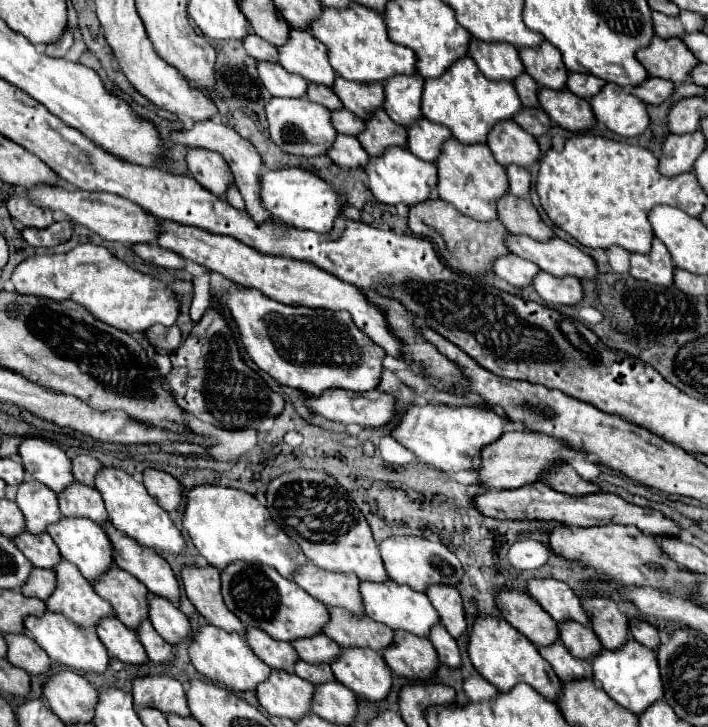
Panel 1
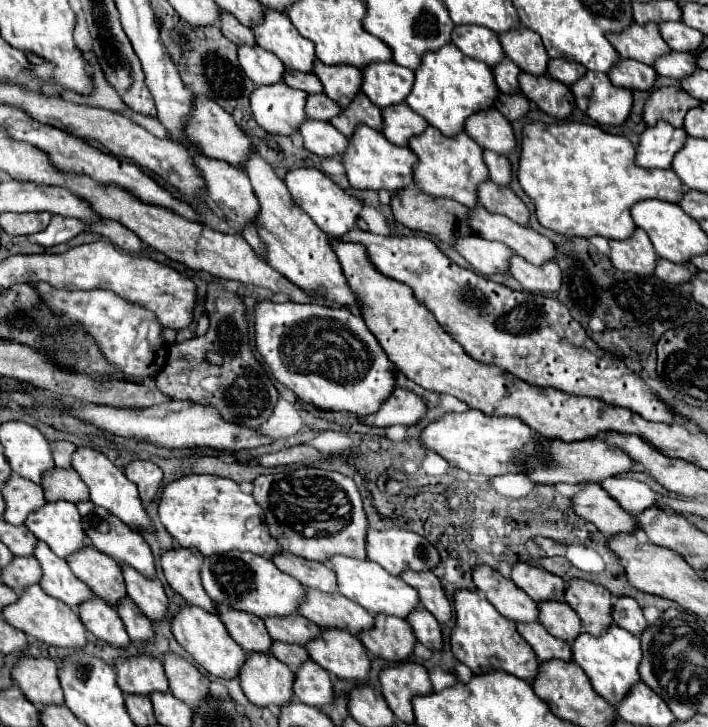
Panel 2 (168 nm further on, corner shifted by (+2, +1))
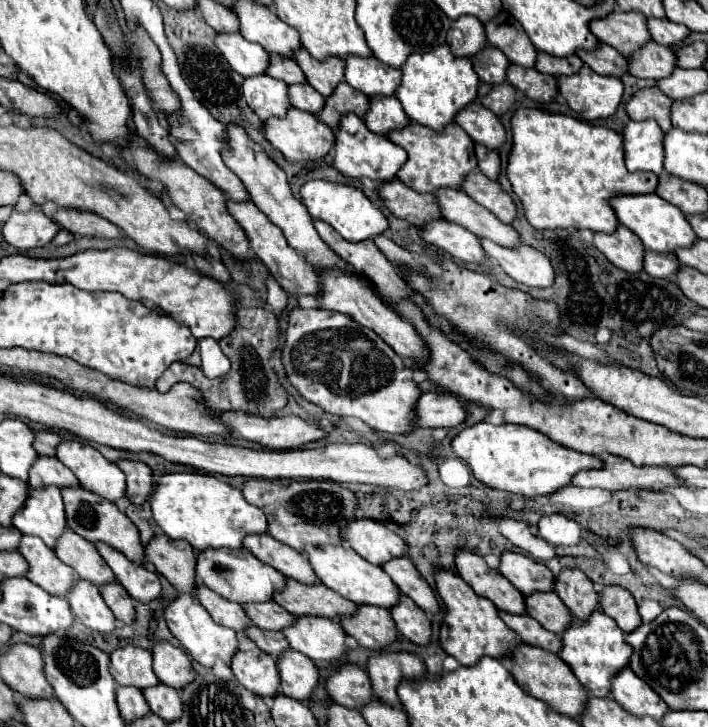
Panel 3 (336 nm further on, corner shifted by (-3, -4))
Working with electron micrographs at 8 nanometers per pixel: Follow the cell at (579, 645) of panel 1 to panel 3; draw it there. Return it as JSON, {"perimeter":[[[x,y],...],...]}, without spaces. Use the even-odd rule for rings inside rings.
{"perimeter":[[[553,590],[525,596],[525,612],[535,618],[545,630],[555,634],[563,634],[571,620],[571,612]]]}

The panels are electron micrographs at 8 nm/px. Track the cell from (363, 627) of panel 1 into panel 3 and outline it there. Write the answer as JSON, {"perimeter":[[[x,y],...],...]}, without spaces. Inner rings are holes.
{"perimeter":[[[293,578],[285,580],[285,588],[275,592],[273,600],[293,616],[325,616],[337,620],[341,614],[353,614],[355,604],[335,594],[323,584],[301,584]]]}

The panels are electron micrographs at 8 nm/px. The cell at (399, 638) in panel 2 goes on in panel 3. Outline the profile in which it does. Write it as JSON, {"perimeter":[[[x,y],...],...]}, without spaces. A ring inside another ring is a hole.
{"perimeter":[[[357,606],[359,612],[355,616],[343,616],[339,624],[343,630],[353,636],[359,646],[369,650],[383,650],[397,638],[397,628],[389,610],[377,606]]]}

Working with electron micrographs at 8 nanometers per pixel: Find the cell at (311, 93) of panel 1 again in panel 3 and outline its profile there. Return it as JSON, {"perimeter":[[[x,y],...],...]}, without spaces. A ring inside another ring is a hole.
{"perimeter":[[[271,54],[271,64],[267,66],[267,74],[283,80],[285,84],[297,84],[297,82],[307,82],[299,64],[295,64],[293,58],[285,58],[285,56],[275,56]]]}

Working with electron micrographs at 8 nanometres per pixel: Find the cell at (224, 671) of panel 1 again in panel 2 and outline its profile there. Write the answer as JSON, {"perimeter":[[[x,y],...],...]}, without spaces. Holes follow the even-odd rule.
{"perimeter":[[[186,605],[172,619],[172,633],[176,641],[194,657],[194,661],[202,665],[210,675],[220,679],[238,679],[238,671],[242,669],[242,663],[248,657],[248,653],[230,637],[218,615],[212,615],[200,607]]]}

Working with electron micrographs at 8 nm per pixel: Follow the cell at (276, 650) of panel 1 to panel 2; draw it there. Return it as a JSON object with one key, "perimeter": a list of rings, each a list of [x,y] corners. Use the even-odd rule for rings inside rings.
{"perimeter":[[[218,605],[218,615],[222,623],[226,625],[230,637],[238,641],[246,653],[268,653],[270,651],[274,641],[270,639],[262,619],[256,619],[250,613],[234,611],[230,607],[220,607],[220,605]]]}

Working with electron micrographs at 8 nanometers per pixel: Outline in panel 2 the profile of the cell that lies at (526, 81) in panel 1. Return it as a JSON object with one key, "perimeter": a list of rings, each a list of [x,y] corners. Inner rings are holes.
{"perimeter":[[[504,59],[500,65],[496,65],[494,69],[494,77],[498,81],[498,87],[500,91],[506,91],[506,93],[514,93],[514,91],[520,91],[518,87],[518,75],[522,73],[522,69],[516,67],[516,63],[512,63],[510,59]]]}

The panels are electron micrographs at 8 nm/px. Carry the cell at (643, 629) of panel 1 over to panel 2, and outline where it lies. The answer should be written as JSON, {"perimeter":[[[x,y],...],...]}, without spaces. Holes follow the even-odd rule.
{"perimeter":[[[620,597],[620,599],[614,599],[614,605],[612,605],[612,617],[614,617],[614,623],[634,635],[640,635],[648,623],[642,615],[642,609],[640,605],[630,599],[630,597]]]}

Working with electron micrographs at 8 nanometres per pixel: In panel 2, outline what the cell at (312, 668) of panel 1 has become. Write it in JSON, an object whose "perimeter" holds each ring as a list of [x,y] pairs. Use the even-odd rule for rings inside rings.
{"perimeter":[[[274,641],[274,647],[270,649],[270,653],[272,653],[278,661],[286,663],[292,671],[296,671],[302,663],[310,661],[310,655],[308,655],[306,649],[300,647],[300,645],[286,645],[286,643]]]}

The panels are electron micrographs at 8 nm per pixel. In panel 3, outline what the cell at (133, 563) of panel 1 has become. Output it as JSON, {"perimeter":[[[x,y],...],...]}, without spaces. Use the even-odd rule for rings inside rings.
{"perimeter":[[[83,486],[79,488],[61,488],[65,512],[67,512],[67,526],[75,530],[79,536],[83,536],[89,542],[105,542],[113,546],[115,550],[123,552],[129,560],[141,564],[143,562],[143,544],[139,540],[139,532],[135,524],[109,500],[103,500],[95,496],[93,492],[87,492]]]}

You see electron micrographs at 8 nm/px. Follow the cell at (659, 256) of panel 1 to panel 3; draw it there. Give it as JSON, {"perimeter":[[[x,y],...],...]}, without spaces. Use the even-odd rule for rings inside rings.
{"perimeter":[[[617,224],[613,234],[595,234],[593,246],[617,268],[627,272],[643,270],[643,244],[641,240],[623,224]]]}

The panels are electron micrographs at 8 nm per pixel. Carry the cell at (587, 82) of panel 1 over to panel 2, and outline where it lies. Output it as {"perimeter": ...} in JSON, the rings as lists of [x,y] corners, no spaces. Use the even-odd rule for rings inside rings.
{"perimeter":[[[550,59],[548,75],[562,81],[564,85],[572,85],[582,79],[582,75],[586,75],[586,67],[582,67],[580,63],[570,63],[566,59]]]}

